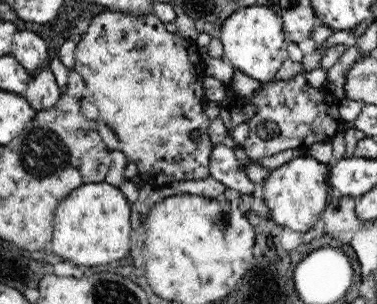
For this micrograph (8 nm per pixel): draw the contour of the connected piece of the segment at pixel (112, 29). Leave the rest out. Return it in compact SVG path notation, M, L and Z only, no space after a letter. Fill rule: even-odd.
M112 11L102 12L93 18L76 44L74 70L85 84L82 98L97 105L98 118L112 128L120 142L120 150L138 166L142 185L158 189L174 181L202 180L210 175L213 148L206 133L211 121L203 109L203 82L206 77L202 66L203 53L195 40L168 32L156 15L136 17ZM192 130L202 133L197 143L190 139Z

